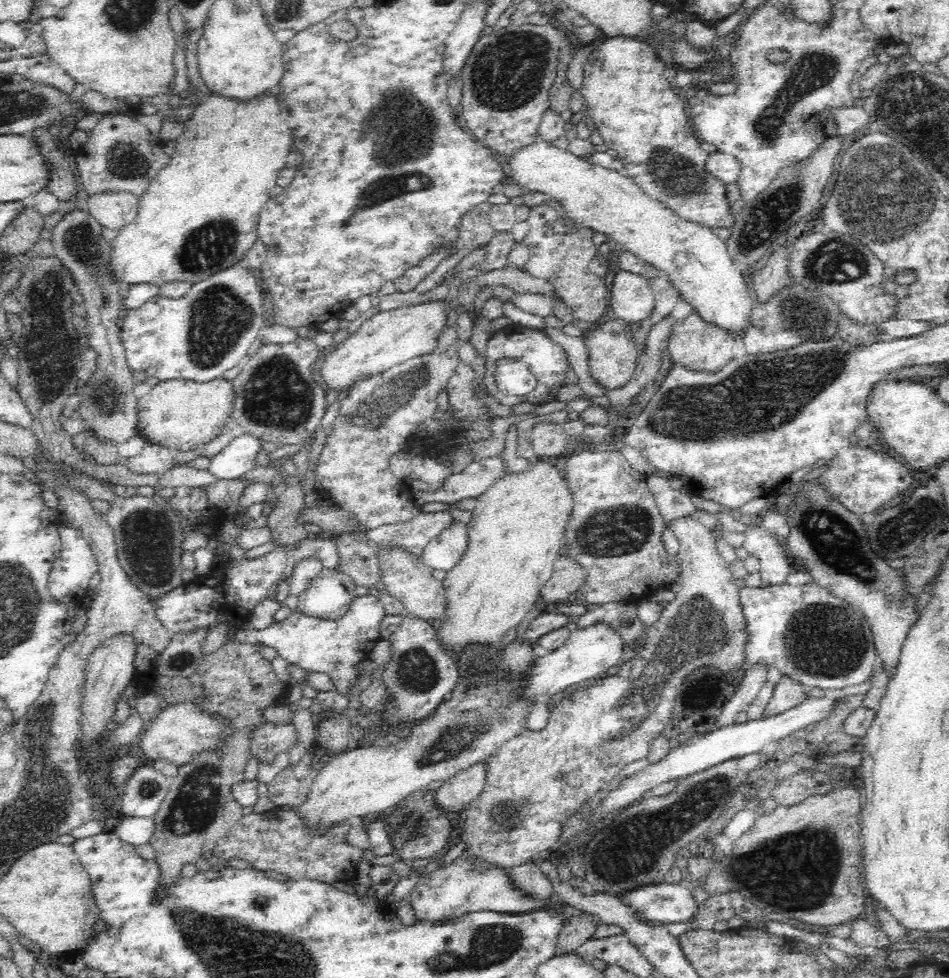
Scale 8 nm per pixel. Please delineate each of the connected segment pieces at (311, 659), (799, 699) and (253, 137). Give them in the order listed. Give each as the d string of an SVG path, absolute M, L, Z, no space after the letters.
M376 595L357 596L350 603L348 610L336 620L324 620L316 616L308 616L297 610L291 612L284 620L274 622L262 630L252 626L238 626L238 630L234 632L234 642L253 645L260 642L275 651L289 664L296 664L298 668L302 668L308 673L323 672L327 674L334 692L352 698L356 694L356 690L360 688L360 666L364 662L373 662L370 654L372 654L374 645L382 639L380 636L380 622L382 622L384 616L386 616L384 605L376 598Z
M782 674L774 685L773 695L766 706L764 716L792 710L792 708L796 708L796 706L806 702L808 698L806 690L804 691L804 688L798 681Z
M211 94L210 98L203 101L196 108L194 116L185 124L184 132L176 139L176 152L168 159L168 164L164 165L156 175L156 178L150 180L145 191L139 196L137 215L125 225L117 230L117 235L109 243L111 253L109 254L108 270L113 278L113 282L121 284L126 282L126 286L140 286L140 284L153 284L161 287L162 285L176 281L197 283L208 278L213 272L232 266L236 260L246 259L246 250L254 244L257 239L257 228L260 212L264 204L270 200L270 190L277 184L280 172L286 166L286 157L292 146L292 130L286 126L286 122L280 116L278 102L274 98L268 98L262 102L262 98L256 98L252 102L235 102L229 98L220 98L217 94Z

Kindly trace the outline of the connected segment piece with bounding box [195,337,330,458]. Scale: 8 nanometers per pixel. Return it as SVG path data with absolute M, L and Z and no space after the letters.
M298 337L298 340L288 344L262 343L246 358L240 366L240 374L231 381L236 398L233 402L232 415L226 423L224 431L216 440L196 448L198 456L214 458L236 438L245 435L254 436L264 442L268 448L278 444L278 446L284 447L300 446L301 449L313 444L316 428L320 426L320 422L326 414L326 408L330 408L330 404L326 400L328 388L320 381L318 371L312 370L312 364L318 360L318 350L314 340L305 337Z

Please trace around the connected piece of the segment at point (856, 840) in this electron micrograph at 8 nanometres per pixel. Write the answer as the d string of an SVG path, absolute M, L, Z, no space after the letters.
M848 782L844 784L842 788L828 789L825 793L814 793L807 796L804 800L801 800L798 804L793 805L777 805L777 808L770 813L763 813L755 818L754 824L746 830L746 832L736 841L734 844L734 850L732 856L724 858L722 862L712 862L705 856L696 856L690 858L687 866L687 871L692 877L692 881L699 883L704 879L706 884L706 890L708 894L728 894L728 890L738 890L738 893L744 896L747 901L755 901L761 906L773 910L776 913L786 915L788 918L794 918L798 922L808 924L808 926L822 926L822 928L832 928L832 926L842 926L846 923L854 923L859 920L865 913L866 889L863 885L863 843L862 843L862 831L861 831L861 818L862 818L862 804L864 804L864 798L862 798L862 784L858 782Z

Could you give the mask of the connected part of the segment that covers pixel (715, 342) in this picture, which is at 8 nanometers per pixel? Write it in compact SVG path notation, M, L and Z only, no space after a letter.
M692 312L683 320L676 321L672 326L667 349L670 361L675 367L682 366L692 372L712 375L720 372L732 360L734 341L734 336L709 322L704 322L695 312Z

